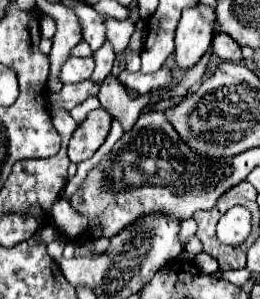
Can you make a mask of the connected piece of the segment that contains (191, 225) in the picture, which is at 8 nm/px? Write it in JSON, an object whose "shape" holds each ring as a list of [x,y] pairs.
{"shape":[[[193,218],[184,220],[180,224],[179,239],[183,247],[185,246],[188,237],[194,235],[197,231],[197,223]]]}

